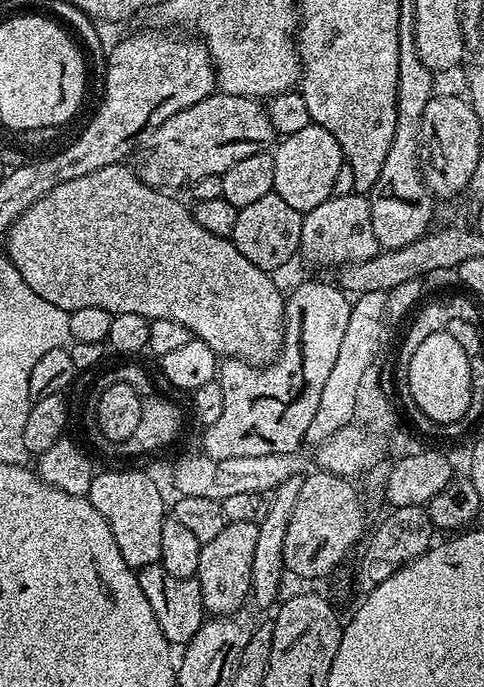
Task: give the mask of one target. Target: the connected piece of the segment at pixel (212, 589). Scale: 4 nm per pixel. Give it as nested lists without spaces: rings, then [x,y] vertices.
[[[227,522],[222,534],[203,544],[202,558],[198,558],[195,579],[200,581],[205,613],[213,617],[230,616],[241,611],[252,590],[254,546],[258,543],[258,524]]]

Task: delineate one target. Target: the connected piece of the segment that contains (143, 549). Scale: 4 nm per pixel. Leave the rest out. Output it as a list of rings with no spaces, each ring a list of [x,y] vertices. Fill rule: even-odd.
[[[124,468],[121,472],[100,472],[93,475],[88,491],[88,501],[106,518],[114,542],[118,542],[118,554],[134,570],[139,570],[159,561],[162,554],[162,526],[166,519],[166,507],[158,489],[144,470],[131,472]]]

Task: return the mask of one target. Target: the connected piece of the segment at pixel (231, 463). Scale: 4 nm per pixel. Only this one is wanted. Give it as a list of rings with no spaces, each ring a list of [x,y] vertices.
[[[266,454],[247,458],[222,458],[215,460],[206,455],[181,455],[180,471],[177,480],[184,492],[190,492],[194,498],[214,498],[223,501],[234,494],[269,493],[281,485],[286,478],[297,473],[292,456]]]

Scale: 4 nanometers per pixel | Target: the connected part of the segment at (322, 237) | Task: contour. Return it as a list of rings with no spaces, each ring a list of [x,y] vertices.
[[[333,195],[322,202],[322,206],[314,206],[314,210],[303,213],[303,217],[299,255],[320,268],[328,268],[331,264],[343,266],[366,262],[381,251],[379,242],[374,238],[367,195]]]

